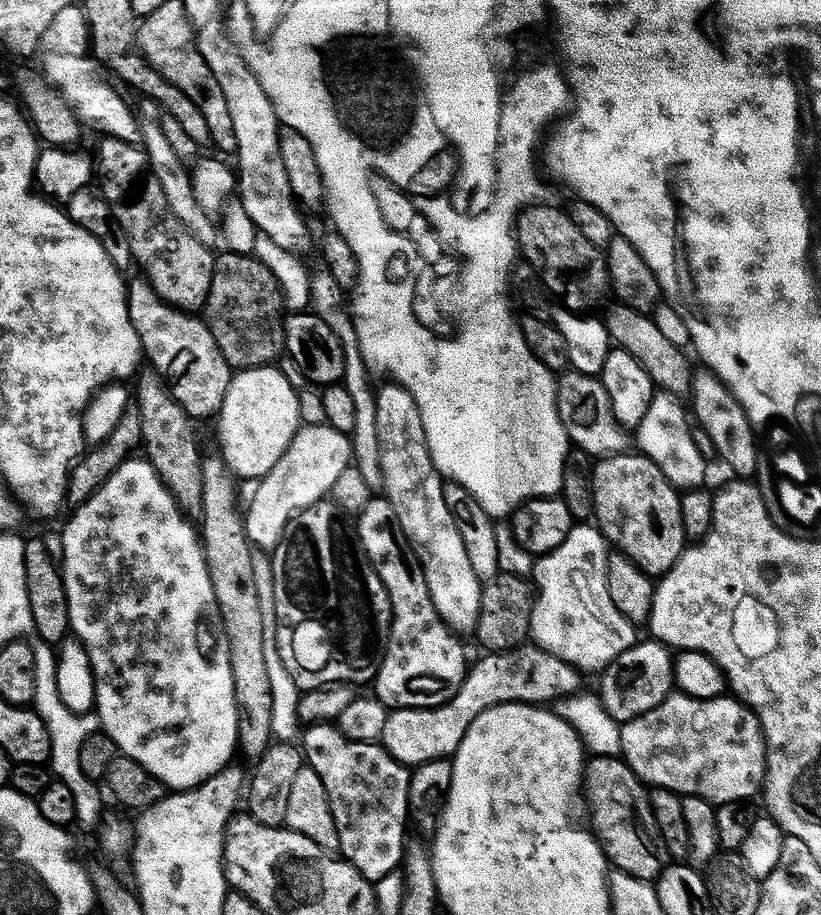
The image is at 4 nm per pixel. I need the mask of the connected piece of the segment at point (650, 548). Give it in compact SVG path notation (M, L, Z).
M613 454L595 461L592 468L592 510L595 527L600 529L604 539L615 551L632 560L647 576L659 578L669 572L676 560L681 559L686 543L682 526L681 493L673 488L666 474L662 474L653 460L643 454Z

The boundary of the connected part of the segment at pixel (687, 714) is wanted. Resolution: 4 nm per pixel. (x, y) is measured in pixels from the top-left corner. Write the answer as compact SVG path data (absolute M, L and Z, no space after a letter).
M731 694L709 700L675 695L665 695L654 710L619 725L618 752L636 779L680 796L700 796L716 806L757 795L764 786L766 749L756 713Z

